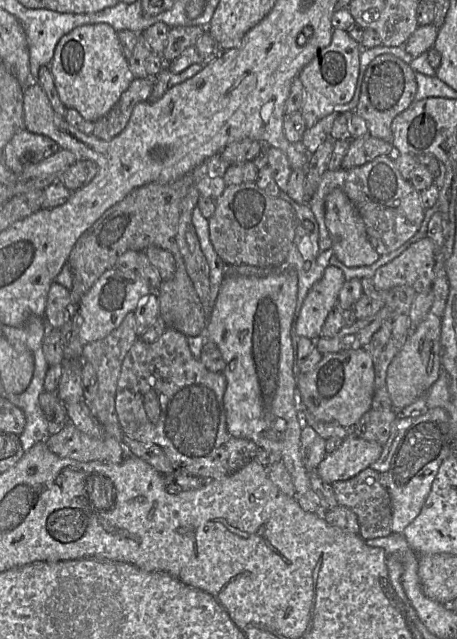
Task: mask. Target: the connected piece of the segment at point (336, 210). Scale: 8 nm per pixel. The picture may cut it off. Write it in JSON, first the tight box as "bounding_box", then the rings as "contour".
{"bounding_box":[325,189,380,268],"contour":[[[333,189],[325,198],[325,225],[332,245],[333,255],[348,268],[369,266],[380,255],[368,240],[364,222],[343,189]]]}

